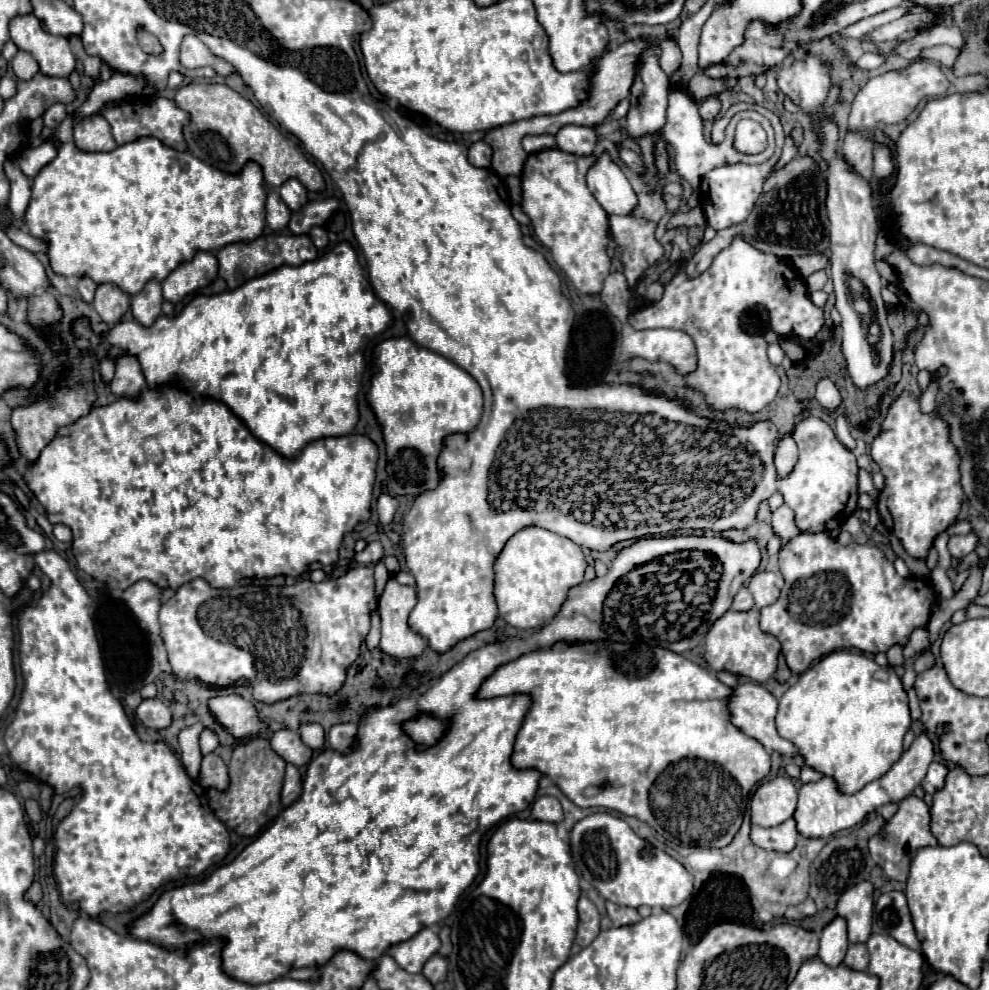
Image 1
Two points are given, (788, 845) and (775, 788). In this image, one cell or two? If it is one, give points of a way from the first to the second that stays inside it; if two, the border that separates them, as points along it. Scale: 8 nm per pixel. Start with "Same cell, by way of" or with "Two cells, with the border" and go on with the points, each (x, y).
Two cells, with the border (752, 824), (768, 828), (771, 826), (778, 826), (779, 824), (782, 824), (785, 820), (788, 820), (789, 818), (793, 817)

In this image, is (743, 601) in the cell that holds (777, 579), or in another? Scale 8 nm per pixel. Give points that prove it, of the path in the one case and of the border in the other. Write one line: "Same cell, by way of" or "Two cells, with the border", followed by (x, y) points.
Two cells, with the border (745, 586), (753, 595), (755, 607)

